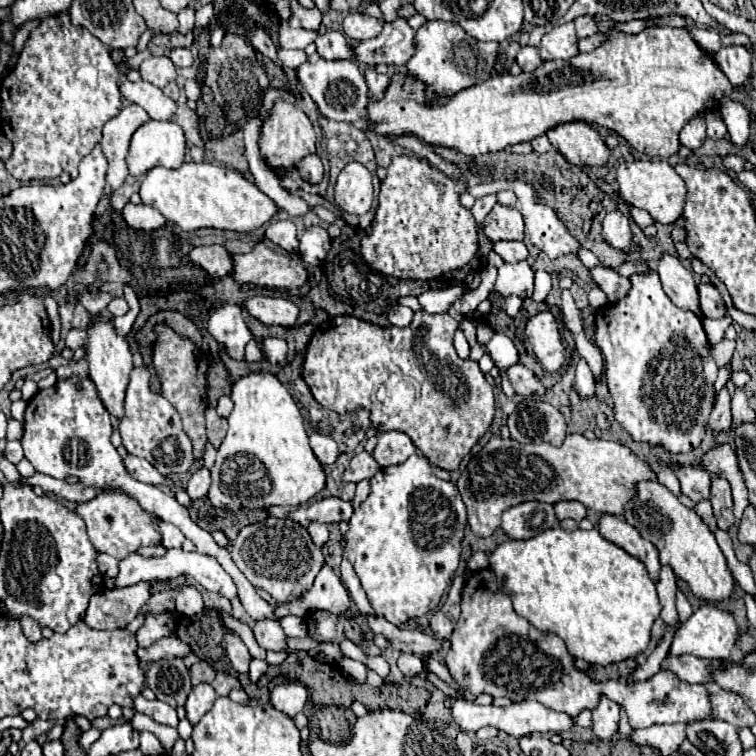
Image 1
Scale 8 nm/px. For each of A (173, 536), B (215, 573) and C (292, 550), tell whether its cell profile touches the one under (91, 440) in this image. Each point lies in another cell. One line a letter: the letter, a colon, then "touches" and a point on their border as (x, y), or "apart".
A: touches (171, 523)
B: touches (222, 567)
C: touches (239, 569)

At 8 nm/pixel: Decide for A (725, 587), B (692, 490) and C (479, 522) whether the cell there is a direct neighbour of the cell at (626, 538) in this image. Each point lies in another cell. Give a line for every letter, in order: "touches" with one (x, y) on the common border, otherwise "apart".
A: touches (643, 538)
B: apart
C: touches (612, 514)

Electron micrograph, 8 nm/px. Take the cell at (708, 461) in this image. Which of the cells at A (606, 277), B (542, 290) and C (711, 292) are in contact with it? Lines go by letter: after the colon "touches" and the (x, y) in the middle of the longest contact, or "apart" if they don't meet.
A: apart
B: apart
C: apart

